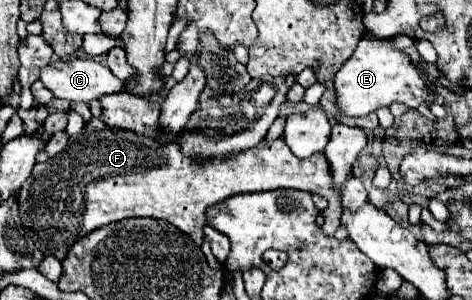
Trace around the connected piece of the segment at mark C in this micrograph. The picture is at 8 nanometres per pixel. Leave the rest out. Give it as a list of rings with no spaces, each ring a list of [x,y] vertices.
[[[73,58],[73,60],[59,60],[45,66],[39,74],[39,80],[53,92],[55,98],[63,98],[69,102],[91,102],[101,98],[103,94],[115,94],[123,90],[123,82],[111,74],[107,66],[93,58]]]

